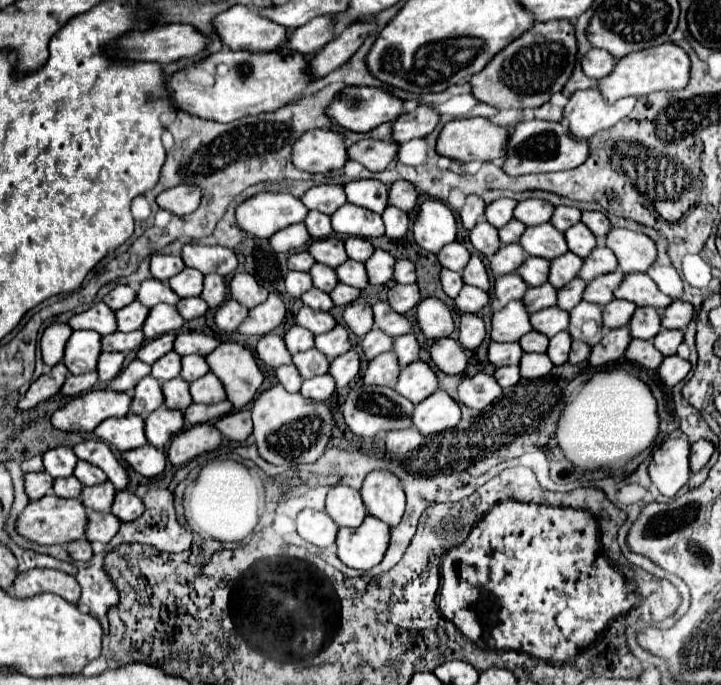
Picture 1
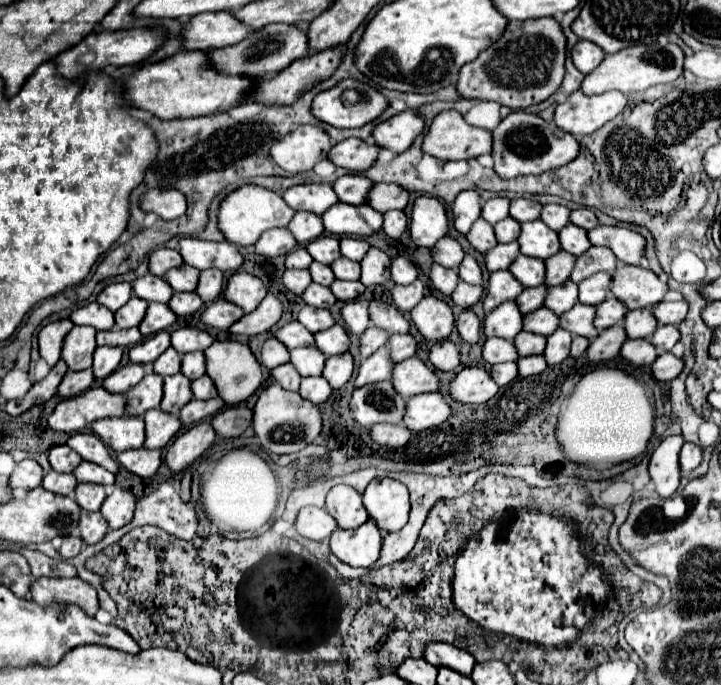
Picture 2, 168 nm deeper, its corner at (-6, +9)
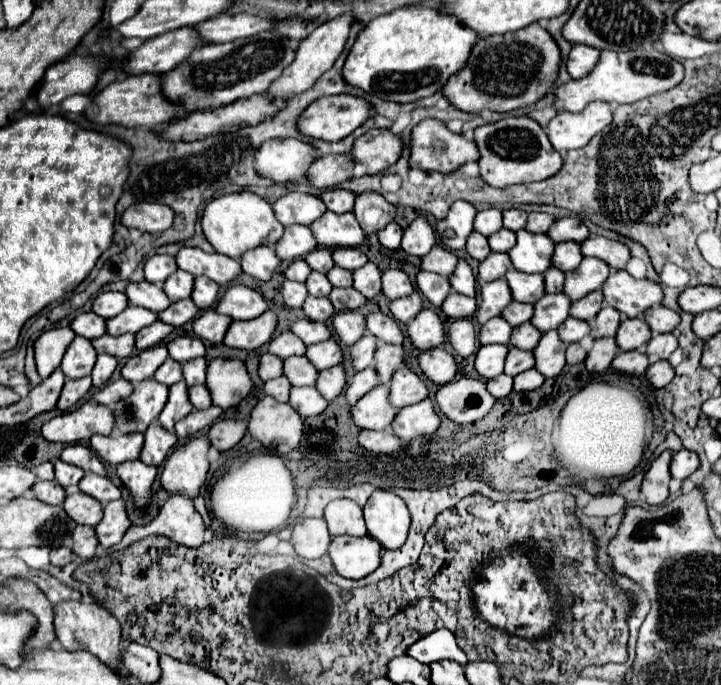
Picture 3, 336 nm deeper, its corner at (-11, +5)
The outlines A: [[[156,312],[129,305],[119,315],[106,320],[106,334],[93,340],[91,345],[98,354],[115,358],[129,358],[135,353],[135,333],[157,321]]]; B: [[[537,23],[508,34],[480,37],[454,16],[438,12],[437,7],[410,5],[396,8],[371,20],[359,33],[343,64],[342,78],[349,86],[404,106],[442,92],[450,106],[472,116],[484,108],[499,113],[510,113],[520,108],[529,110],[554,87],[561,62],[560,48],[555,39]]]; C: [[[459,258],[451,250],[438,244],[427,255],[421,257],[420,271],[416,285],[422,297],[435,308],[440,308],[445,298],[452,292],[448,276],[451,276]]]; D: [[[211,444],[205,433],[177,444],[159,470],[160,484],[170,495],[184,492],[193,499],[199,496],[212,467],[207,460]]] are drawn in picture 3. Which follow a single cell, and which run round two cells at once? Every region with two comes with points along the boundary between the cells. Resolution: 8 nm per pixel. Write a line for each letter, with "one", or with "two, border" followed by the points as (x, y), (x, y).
A: two, border (106, 334), (119, 335), (127, 332), (134, 334)
B: two, border (480, 37), (470, 49), (465, 62), (446, 81), (440, 91)
C: two, border (420, 271), (431, 271), (447, 277)
D: one

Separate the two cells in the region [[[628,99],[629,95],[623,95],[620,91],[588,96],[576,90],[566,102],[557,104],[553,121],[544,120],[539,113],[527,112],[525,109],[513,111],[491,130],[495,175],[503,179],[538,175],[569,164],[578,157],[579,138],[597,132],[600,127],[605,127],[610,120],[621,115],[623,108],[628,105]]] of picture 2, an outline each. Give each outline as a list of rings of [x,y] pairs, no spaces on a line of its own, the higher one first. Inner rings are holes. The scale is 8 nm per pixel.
[[[576,90],[563,104],[557,104],[553,123],[576,139],[597,132],[605,127],[628,105],[629,95],[620,91],[608,91],[604,94],[588,96]]]
[[[525,109],[513,111],[500,124],[491,130],[493,139],[492,158],[495,175],[503,179],[517,176],[538,175],[543,172],[569,164],[578,157],[579,139],[570,135],[553,123],[544,120],[539,113],[531,113]]]

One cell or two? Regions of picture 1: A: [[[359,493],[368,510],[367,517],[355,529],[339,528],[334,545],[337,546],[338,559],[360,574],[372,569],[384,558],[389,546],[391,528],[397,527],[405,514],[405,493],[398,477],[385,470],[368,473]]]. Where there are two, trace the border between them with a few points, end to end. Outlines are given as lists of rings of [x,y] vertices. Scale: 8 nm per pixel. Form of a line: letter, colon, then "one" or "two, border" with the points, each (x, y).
A: two, border (367, 516), (375, 517), (391, 527)

